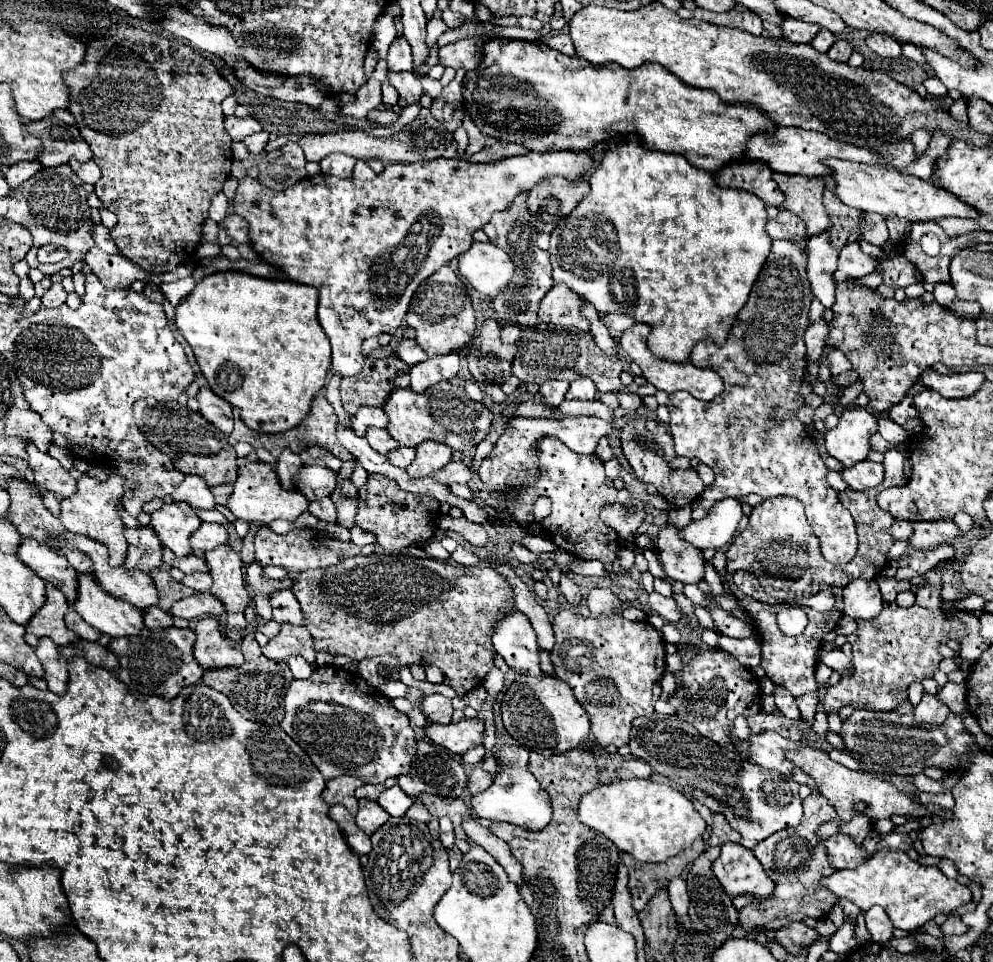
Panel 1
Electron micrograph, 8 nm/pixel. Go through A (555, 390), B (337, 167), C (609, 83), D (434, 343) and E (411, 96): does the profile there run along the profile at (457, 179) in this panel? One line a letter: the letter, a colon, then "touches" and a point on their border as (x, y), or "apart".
A: apart
B: touches (336, 176)
C: touches (559, 150)
D: touches (434, 272)
E: apart

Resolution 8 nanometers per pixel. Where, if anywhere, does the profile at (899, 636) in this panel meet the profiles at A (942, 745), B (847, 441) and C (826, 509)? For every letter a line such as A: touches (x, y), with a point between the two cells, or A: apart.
A: touches (880, 710)
B: apart
C: apart

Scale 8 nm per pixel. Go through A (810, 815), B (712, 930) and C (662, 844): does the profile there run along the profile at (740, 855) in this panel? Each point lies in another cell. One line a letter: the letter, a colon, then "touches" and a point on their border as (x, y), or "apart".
A: touches (766, 875)
B: touches (716, 876)
C: apart

